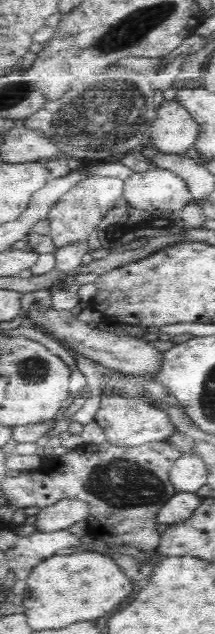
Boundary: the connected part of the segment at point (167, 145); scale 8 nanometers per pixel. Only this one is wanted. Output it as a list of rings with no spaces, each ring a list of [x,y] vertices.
[[[177,99],[164,101],[149,126],[150,146],[164,153],[182,153],[193,147],[198,123]]]

